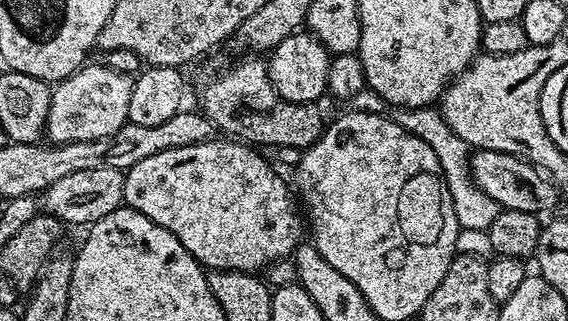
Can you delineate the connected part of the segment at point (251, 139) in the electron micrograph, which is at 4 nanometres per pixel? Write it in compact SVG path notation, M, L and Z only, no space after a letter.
M250 56L235 64L231 70L214 78L202 90L201 113L205 114L223 135L233 136L258 148L288 145L300 151L308 149L322 137L324 121L313 102L285 102L270 83L270 71L261 57Z

